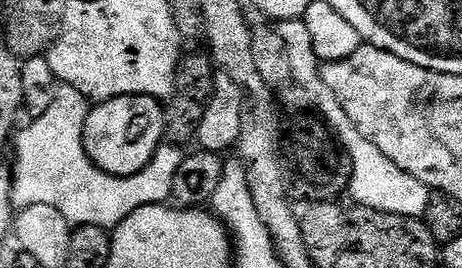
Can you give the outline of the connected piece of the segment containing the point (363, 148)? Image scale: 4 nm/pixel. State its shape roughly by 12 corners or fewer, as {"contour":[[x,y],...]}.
{"contour":[[304,19],[278,21],[292,83],[337,135],[356,205],[424,217],[429,187],[351,124]]}

